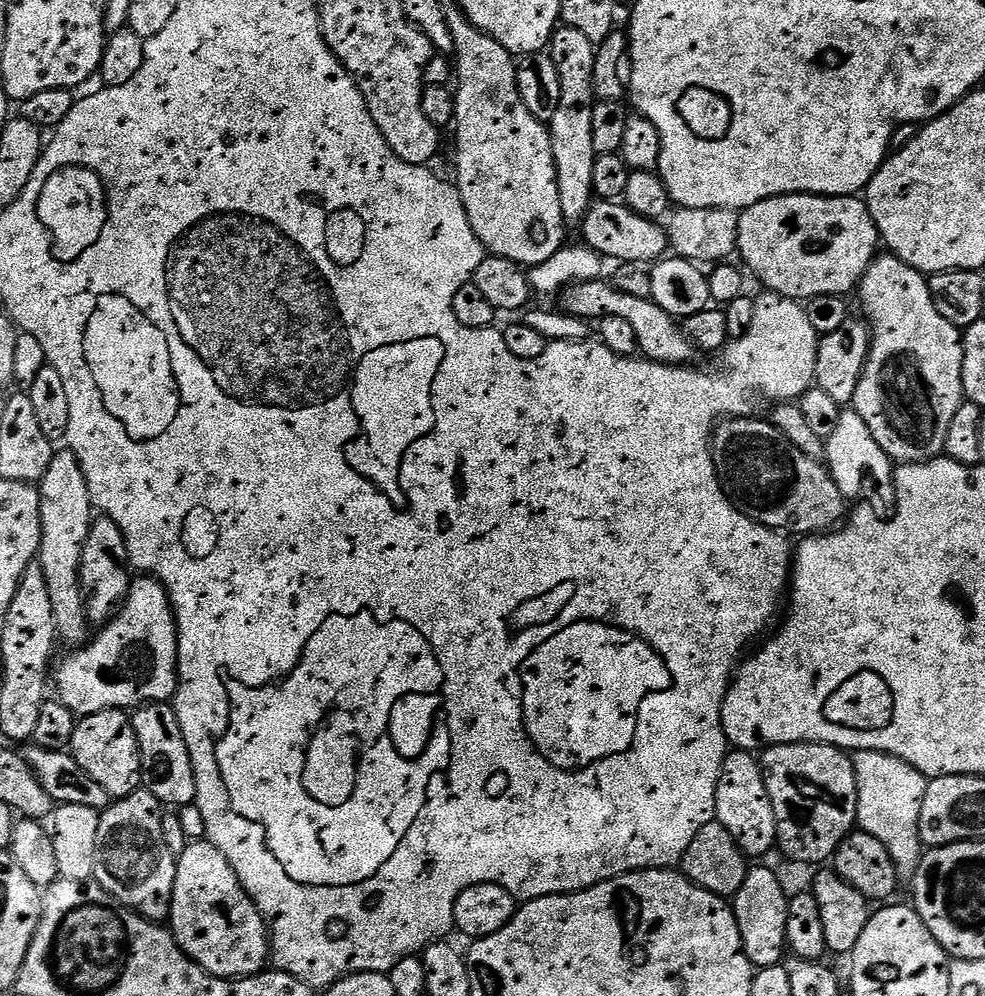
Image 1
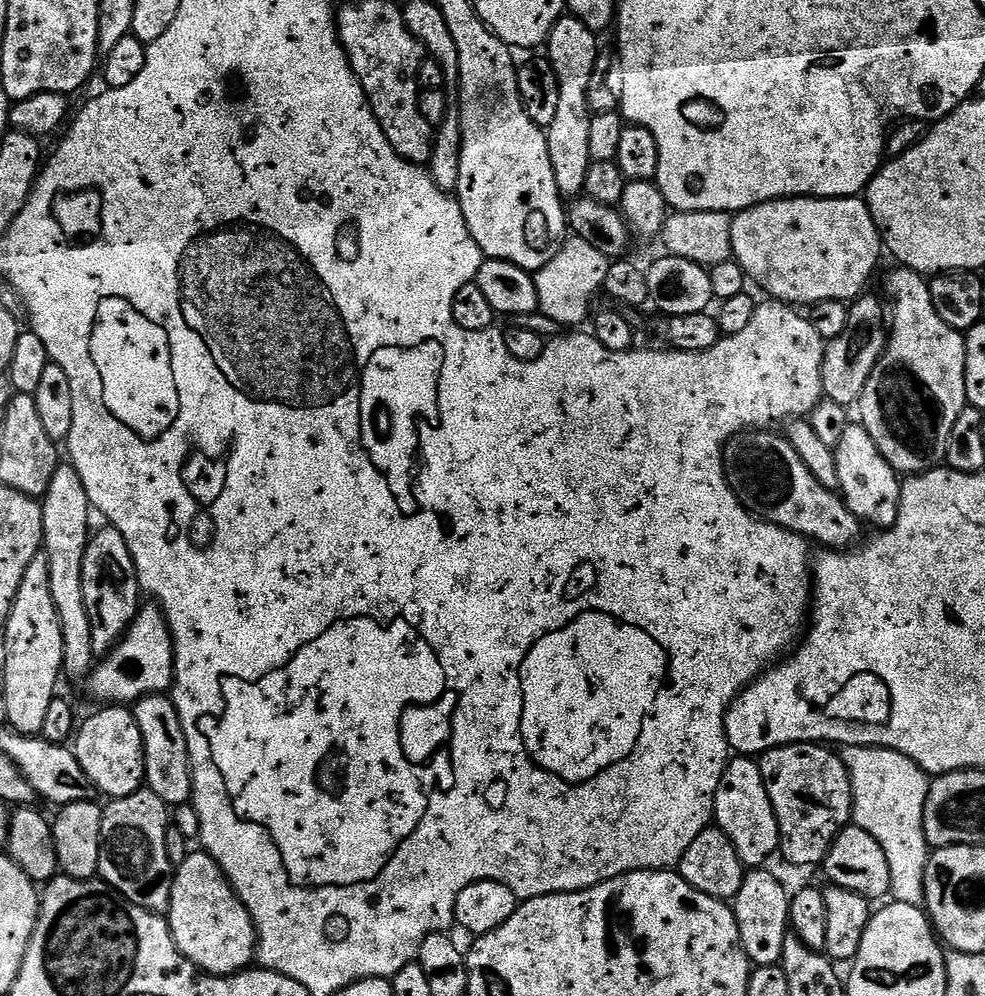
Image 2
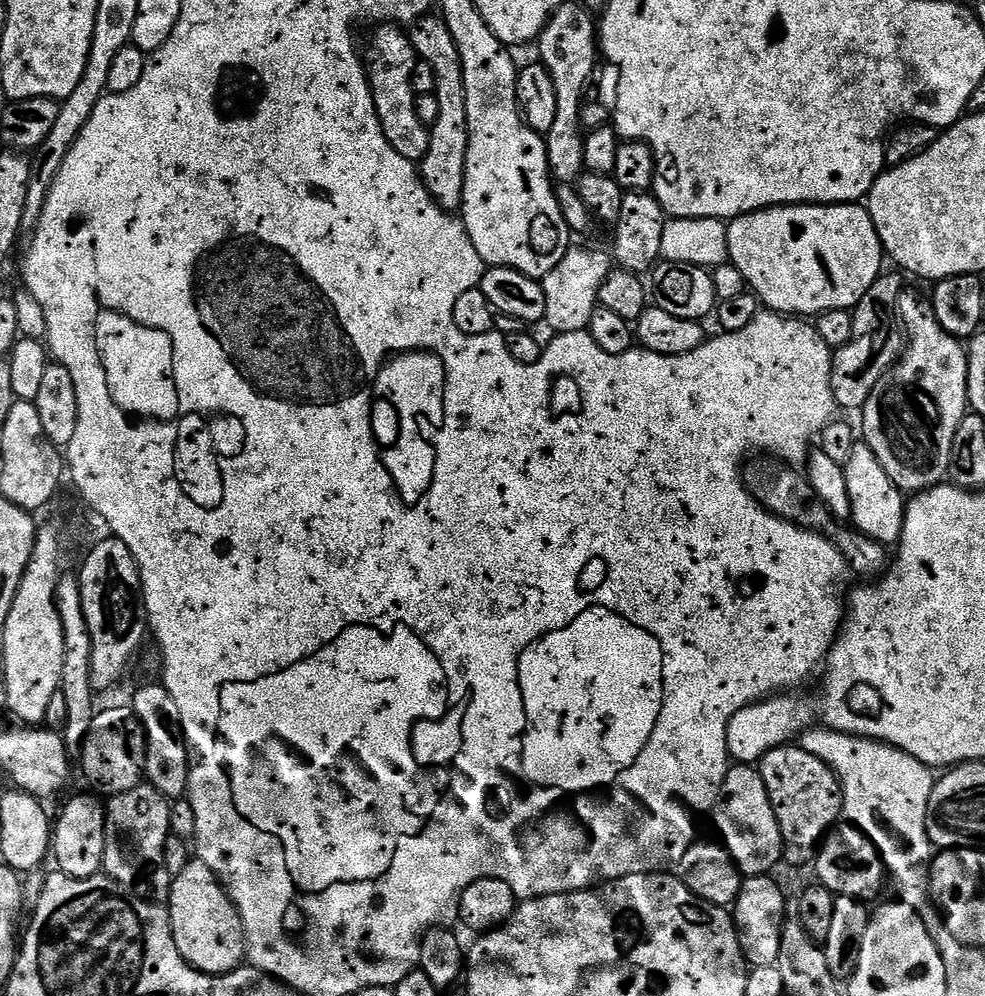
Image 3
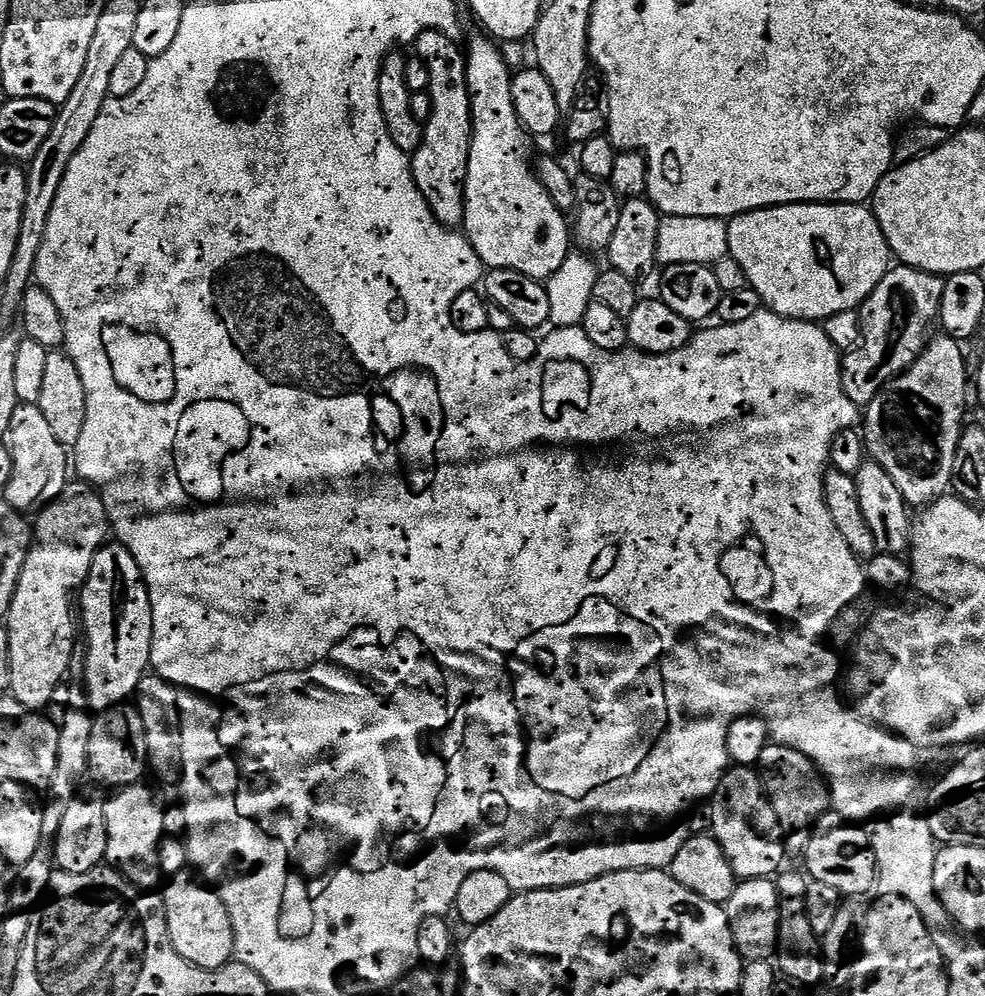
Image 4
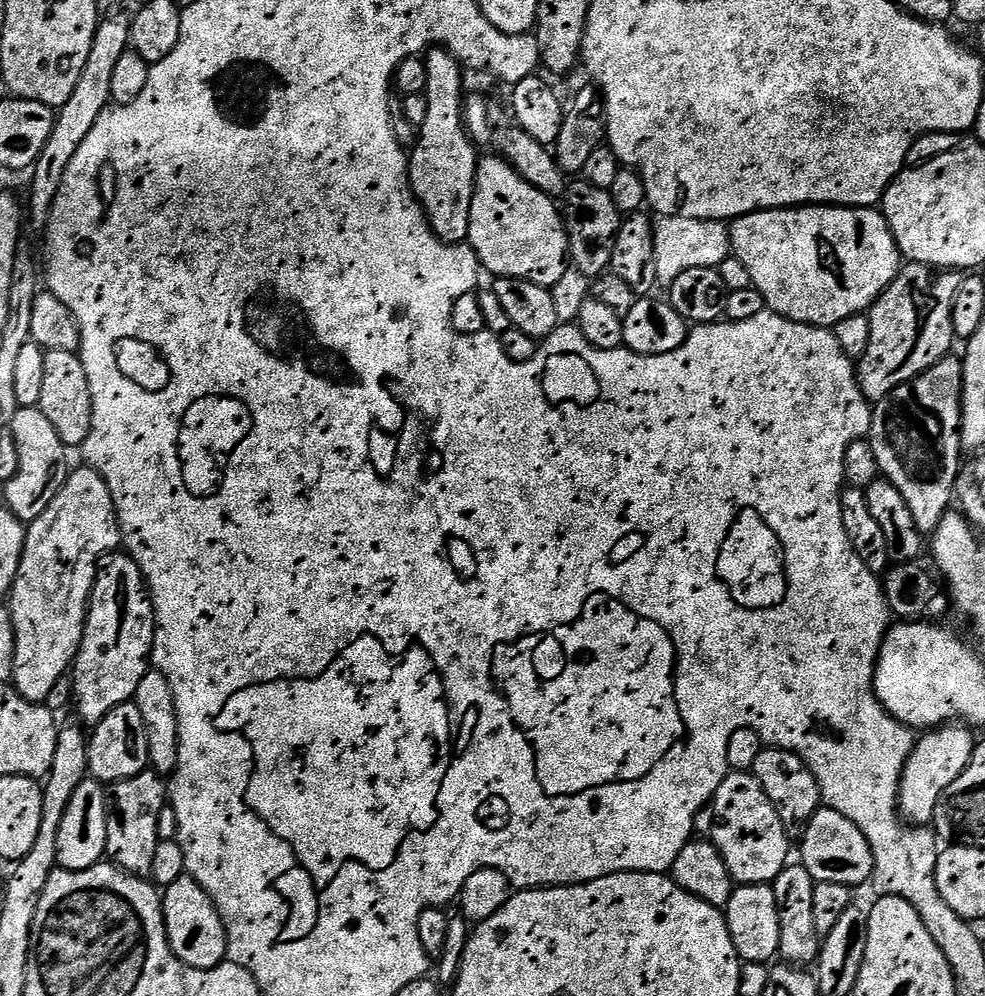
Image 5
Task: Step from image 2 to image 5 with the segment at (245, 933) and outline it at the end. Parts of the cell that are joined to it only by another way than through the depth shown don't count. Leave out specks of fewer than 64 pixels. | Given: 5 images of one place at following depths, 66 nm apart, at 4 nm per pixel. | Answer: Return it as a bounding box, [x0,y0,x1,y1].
[162,874,228,968]

